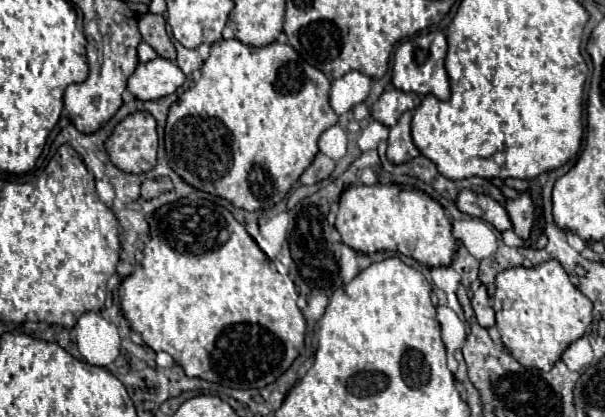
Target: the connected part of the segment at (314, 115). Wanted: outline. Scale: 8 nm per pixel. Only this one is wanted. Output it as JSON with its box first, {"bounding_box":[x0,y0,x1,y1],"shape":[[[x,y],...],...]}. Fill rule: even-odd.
{"bounding_box":[165,38,337,212],"shape":[[[231,38],[231,40],[219,40],[215,44],[211,44],[211,54],[209,58],[205,60],[203,68],[201,68],[201,76],[199,80],[195,82],[195,86],[191,90],[187,90],[179,102],[175,102],[169,110],[169,116],[167,116],[167,126],[165,126],[165,148],[167,148],[167,154],[171,158],[171,166],[177,170],[177,174],[189,182],[193,188],[199,188],[203,192],[209,192],[209,194],[215,194],[215,196],[221,196],[221,198],[227,198],[229,202],[233,202],[233,206],[237,208],[245,208],[249,212],[253,210],[265,210],[265,208],[271,208],[275,204],[279,204],[287,192],[291,190],[291,186],[299,180],[299,176],[305,172],[305,168],[309,168],[309,164],[313,162],[315,154],[319,152],[317,150],[317,138],[327,130],[331,128],[333,124],[337,124],[337,114],[333,112],[333,108],[329,106],[329,80],[327,76],[313,68],[311,64],[307,64],[295,50],[291,44],[279,44],[279,42],[273,42],[269,46],[263,46],[263,48],[253,48],[253,46],[247,46],[243,42],[239,42],[237,38]]]}

